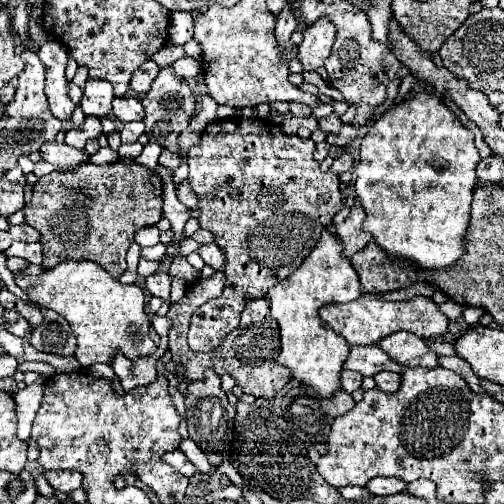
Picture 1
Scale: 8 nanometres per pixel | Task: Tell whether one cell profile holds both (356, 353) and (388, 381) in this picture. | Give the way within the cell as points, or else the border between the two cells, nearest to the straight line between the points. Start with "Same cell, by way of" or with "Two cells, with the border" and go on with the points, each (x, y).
Two cells, with the border (373, 377), (376, 374), (385, 371), (397, 372), (401, 375)

